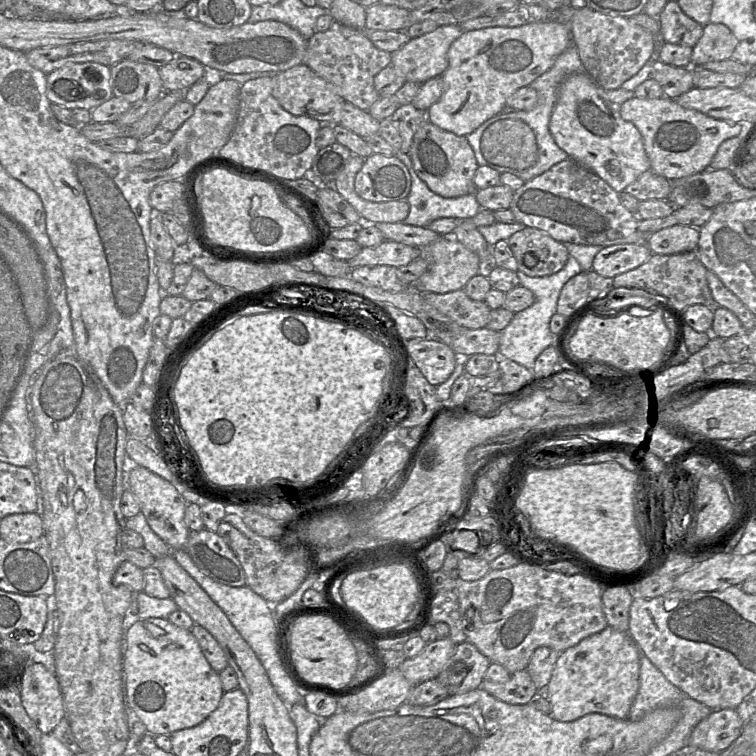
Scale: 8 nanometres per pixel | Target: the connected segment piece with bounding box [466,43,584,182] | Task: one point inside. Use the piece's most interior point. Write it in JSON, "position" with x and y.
{"position":[518,142]}

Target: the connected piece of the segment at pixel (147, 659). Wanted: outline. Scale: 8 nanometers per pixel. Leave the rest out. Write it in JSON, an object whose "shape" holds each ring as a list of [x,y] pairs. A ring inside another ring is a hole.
{"shape":[[[146,618],[136,621],[127,633],[124,662],[126,675],[125,699],[154,736],[191,728],[202,723],[219,706],[224,694],[220,674],[216,672],[189,629],[174,625],[168,619]]]}

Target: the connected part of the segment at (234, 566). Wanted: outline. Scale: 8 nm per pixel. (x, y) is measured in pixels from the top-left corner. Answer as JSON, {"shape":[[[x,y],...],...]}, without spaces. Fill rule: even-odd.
{"shape":[[[207,529],[190,531],[185,551],[196,566],[214,581],[231,587],[246,585],[246,574],[239,559],[217,532]]]}

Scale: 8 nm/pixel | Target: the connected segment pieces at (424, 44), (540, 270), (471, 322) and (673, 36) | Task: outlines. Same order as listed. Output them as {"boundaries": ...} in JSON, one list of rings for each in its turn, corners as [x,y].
{"boundaries":[[[[458,25],[439,26],[432,32],[411,39],[400,49],[391,53],[391,65],[399,75],[405,78],[406,82],[423,84],[434,77],[441,77],[448,67],[448,51],[462,33],[463,30]]],[[[525,227],[507,241],[518,270],[529,277],[549,276],[560,271],[570,256],[562,242],[547,233]]],[[[463,289],[444,294],[422,293],[424,300],[467,329],[486,327],[491,309],[484,301],[470,299]]],[[[669,1],[658,16],[664,42],[694,47],[703,34],[701,24],[688,17],[677,1]]]]}

